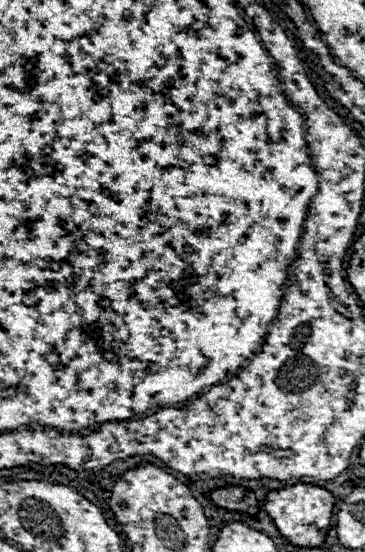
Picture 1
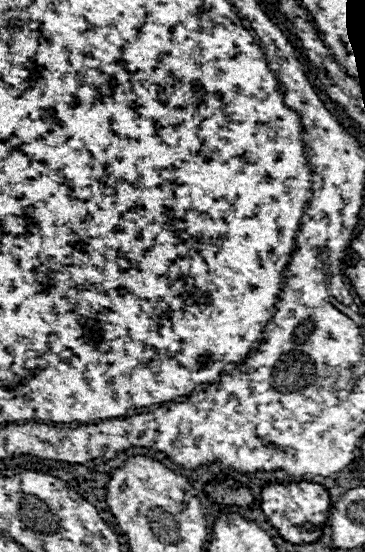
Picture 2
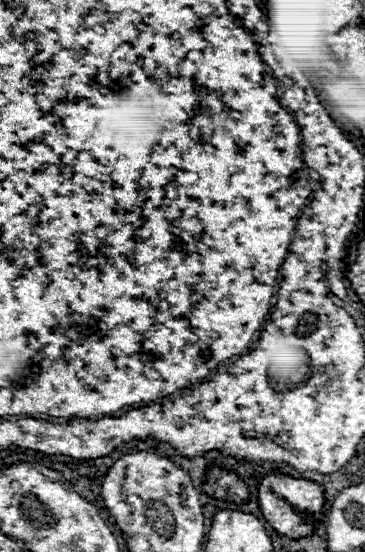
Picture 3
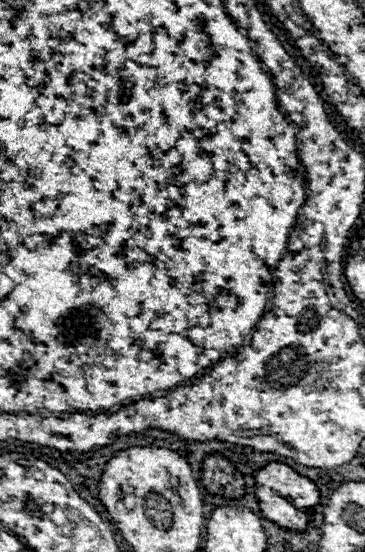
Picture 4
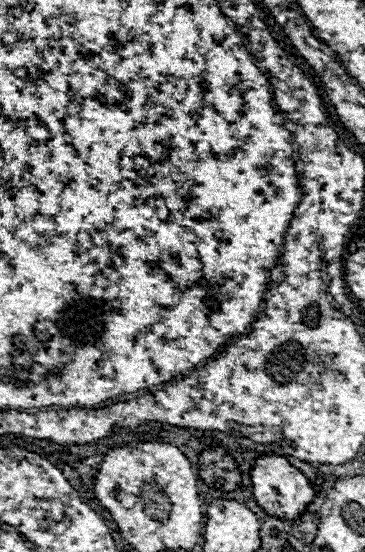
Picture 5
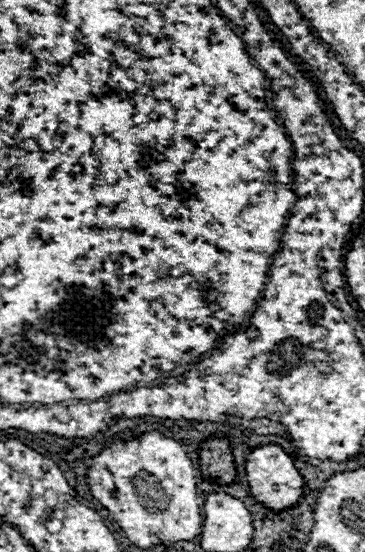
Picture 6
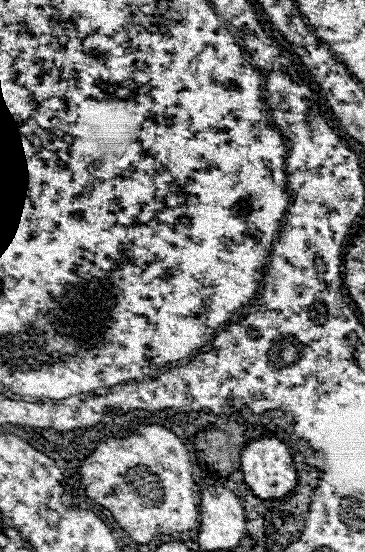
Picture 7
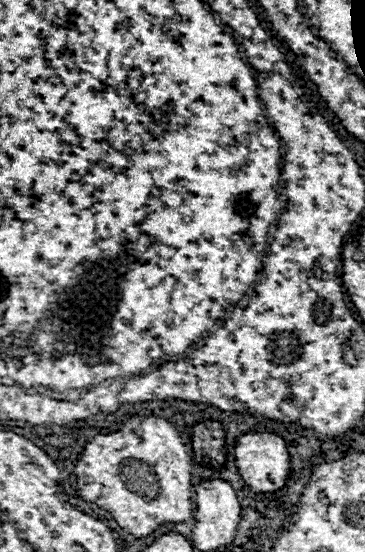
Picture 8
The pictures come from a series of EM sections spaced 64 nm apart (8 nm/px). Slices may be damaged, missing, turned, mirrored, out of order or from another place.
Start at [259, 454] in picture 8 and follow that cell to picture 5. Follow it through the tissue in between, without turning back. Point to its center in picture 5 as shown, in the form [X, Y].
[281, 490]

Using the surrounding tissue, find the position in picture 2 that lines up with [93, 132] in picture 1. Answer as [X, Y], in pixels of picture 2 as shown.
[93, 132]

